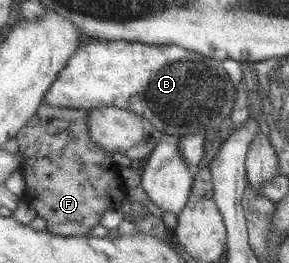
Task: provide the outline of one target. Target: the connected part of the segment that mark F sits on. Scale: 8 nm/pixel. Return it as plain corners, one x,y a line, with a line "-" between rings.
42,103
37,112
16,133
18,152
22,159
23,179
25,180
26,200
32,204
38,218
45,222
44,231
64,237
89,236
91,229
98,225
104,210
113,208
112,200
106,192
116,192
118,170
108,151
100,148
88,136
87,113
85,110
53,107

